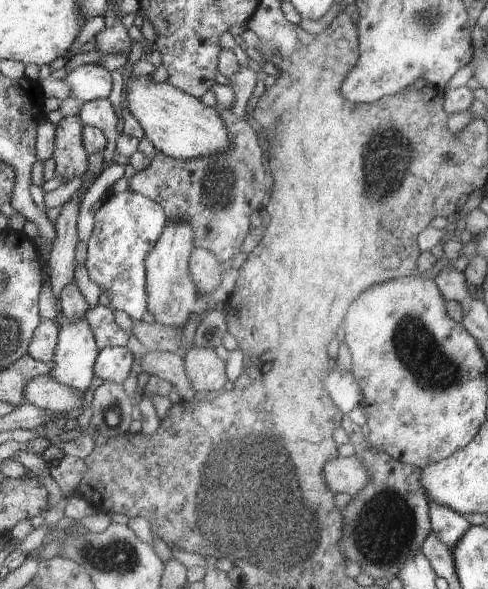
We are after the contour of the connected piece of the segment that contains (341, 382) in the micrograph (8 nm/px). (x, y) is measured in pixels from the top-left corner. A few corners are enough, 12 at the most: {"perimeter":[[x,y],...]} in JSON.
{"perimeter":[[340,367],[330,371],[324,389],[346,414],[363,398],[354,377]]}

